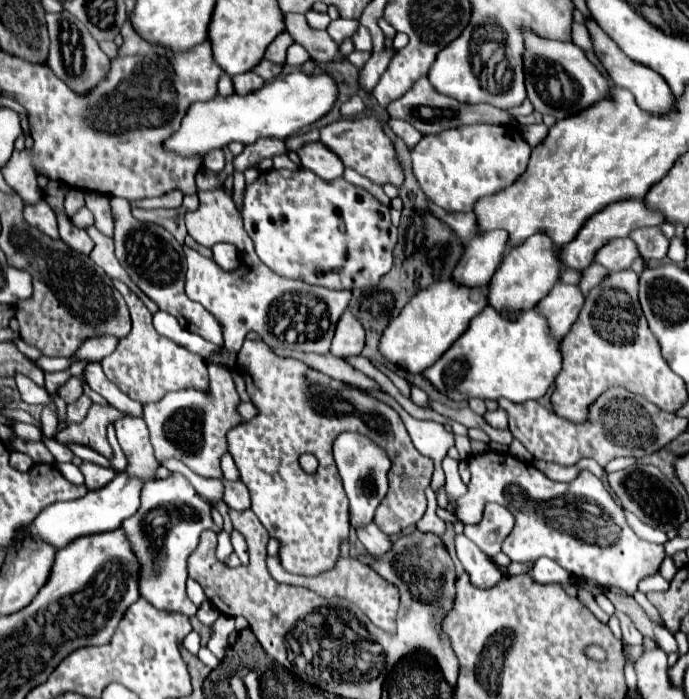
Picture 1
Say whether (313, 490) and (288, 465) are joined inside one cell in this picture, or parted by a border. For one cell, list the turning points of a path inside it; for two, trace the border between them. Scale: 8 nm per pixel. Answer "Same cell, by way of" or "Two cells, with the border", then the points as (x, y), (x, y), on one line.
Same cell, by way of (293, 485)

